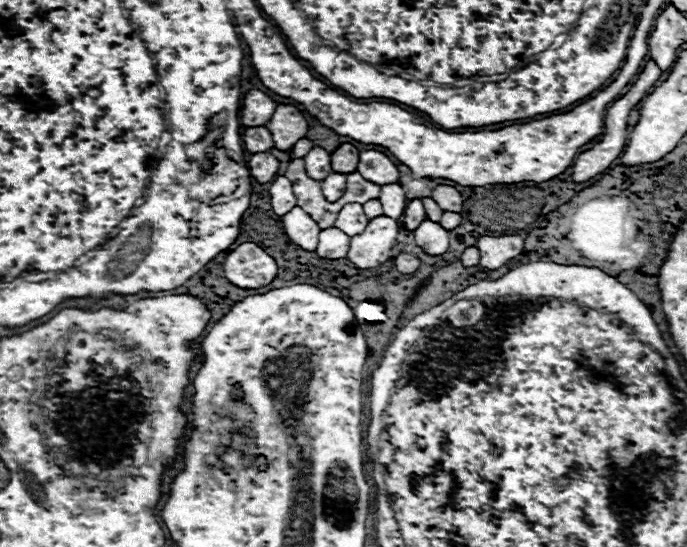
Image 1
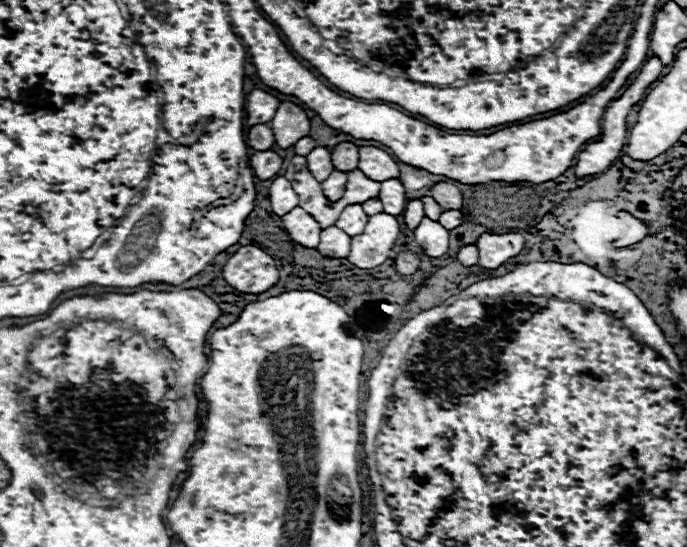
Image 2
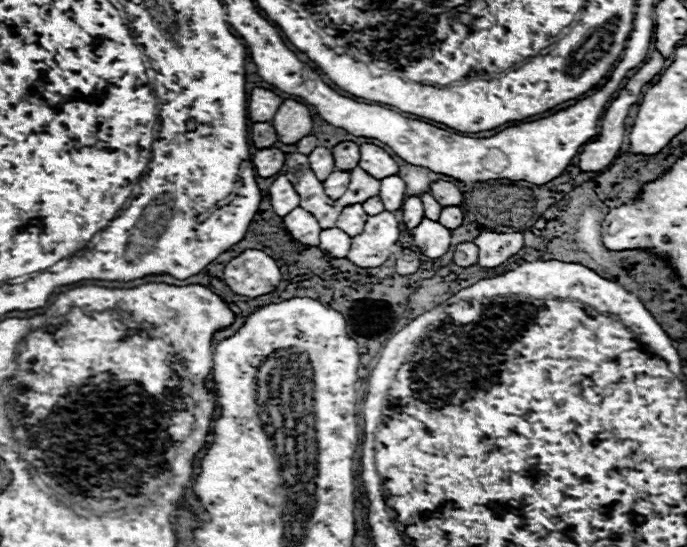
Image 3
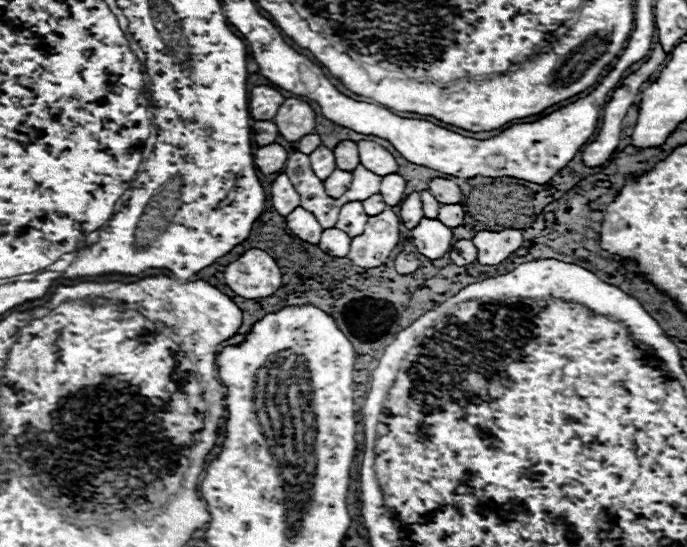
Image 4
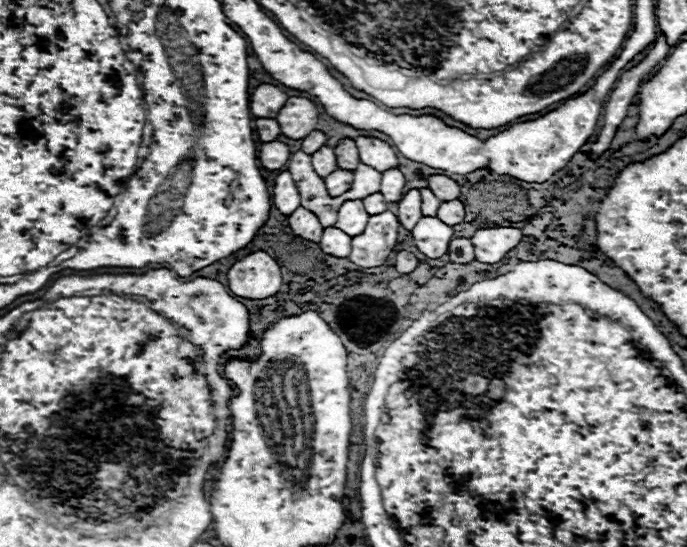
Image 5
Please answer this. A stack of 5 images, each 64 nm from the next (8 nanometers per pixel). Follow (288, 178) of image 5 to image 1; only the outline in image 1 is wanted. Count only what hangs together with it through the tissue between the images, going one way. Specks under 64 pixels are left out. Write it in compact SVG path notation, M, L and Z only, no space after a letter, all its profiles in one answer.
M278 176L270 186L270 198L272 198L272 210L278 216L284 216L296 206L296 196L292 192L292 182L286 176Z

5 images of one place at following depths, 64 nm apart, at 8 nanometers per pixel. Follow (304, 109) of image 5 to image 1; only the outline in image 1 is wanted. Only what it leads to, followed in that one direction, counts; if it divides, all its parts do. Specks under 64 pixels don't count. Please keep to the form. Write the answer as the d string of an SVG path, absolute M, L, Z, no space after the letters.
M280 104L272 116L272 120L266 124L274 138L274 146L278 150L290 150L296 140L304 138L308 132L308 122L304 114L292 106L292 104Z

